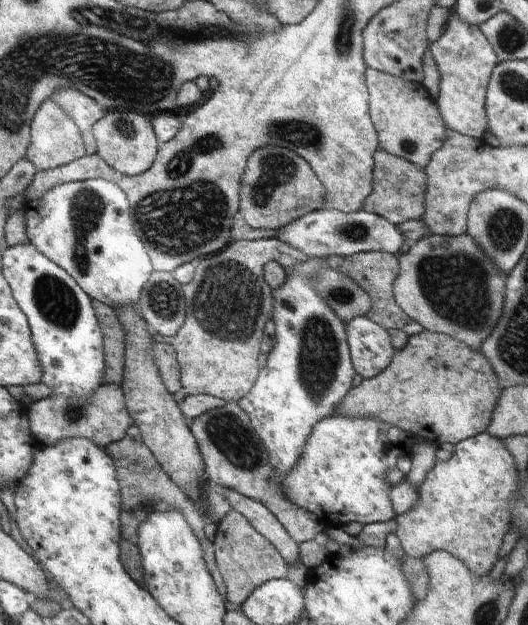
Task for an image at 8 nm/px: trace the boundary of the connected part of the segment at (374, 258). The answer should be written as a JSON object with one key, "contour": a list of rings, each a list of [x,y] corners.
{"contour":[[[361,252],[352,256],[326,258],[324,263],[332,270],[344,273],[353,281],[357,282],[370,297],[372,309],[367,313],[367,319],[378,323],[383,329],[401,330],[409,337],[421,333],[424,328],[416,321],[413,321],[400,307],[394,298],[394,281],[400,272],[400,267],[397,258],[394,254],[387,252]]]}

